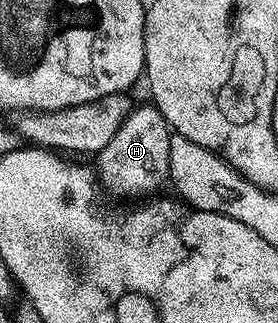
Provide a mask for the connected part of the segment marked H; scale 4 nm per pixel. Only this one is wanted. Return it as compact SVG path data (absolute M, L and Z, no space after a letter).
M145 102L142 108L134 107L123 126L115 130L115 138L111 138L111 142L107 142L107 146L103 146L103 150L96 153L95 168L100 179L104 183L106 180L115 191L123 192L127 196L135 196L139 192L156 193L153 191L169 180L170 135L169 124L152 103Z

